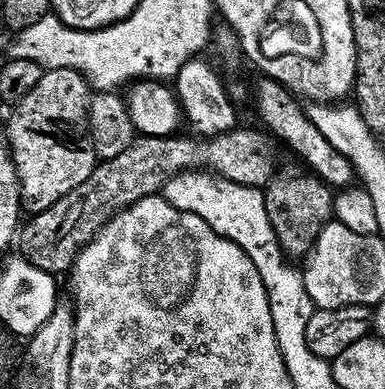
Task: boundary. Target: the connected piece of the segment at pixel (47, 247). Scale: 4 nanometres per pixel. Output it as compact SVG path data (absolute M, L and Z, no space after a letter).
M237 127L207 139L181 135L137 136L130 147L118 151L114 159L96 164L86 183L78 183L74 191L62 195L50 207L31 214L18 229L19 252L42 271L53 275L67 274L80 254L80 248L115 213L127 205L133 205L138 199L157 196L164 184L178 173L207 171L239 185L267 185L274 176L272 164L276 161L276 149L272 146L273 140L265 132L259 131Z

